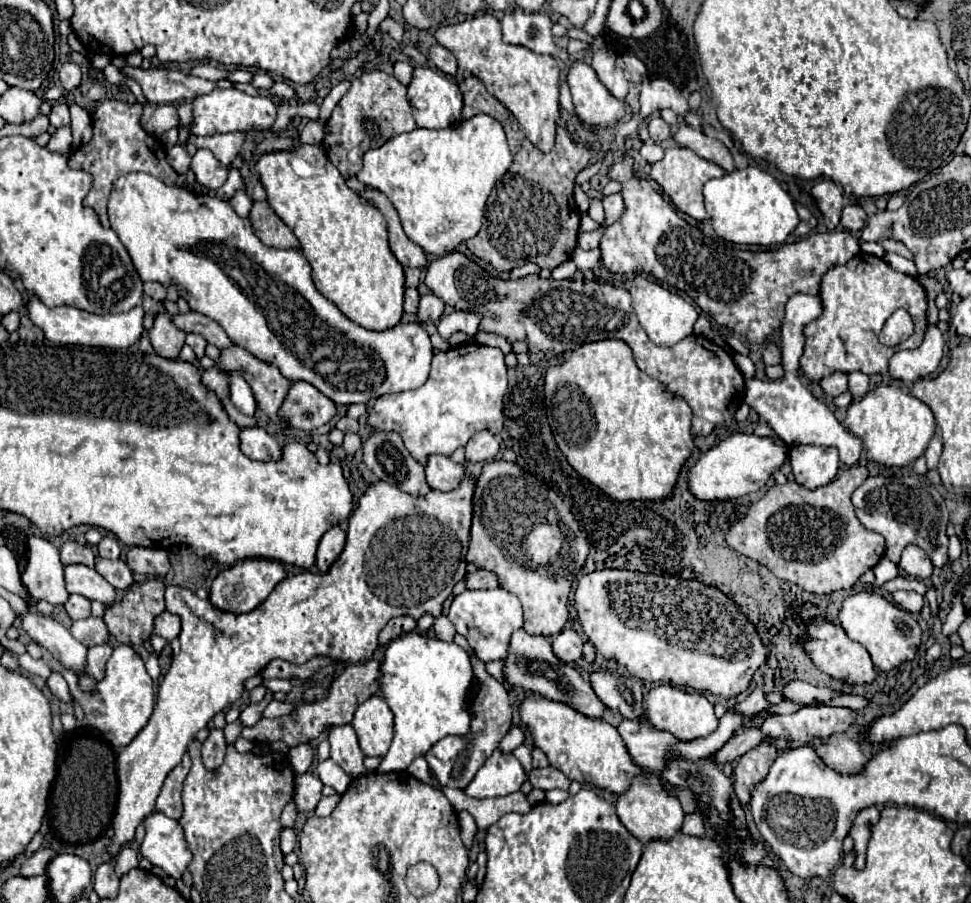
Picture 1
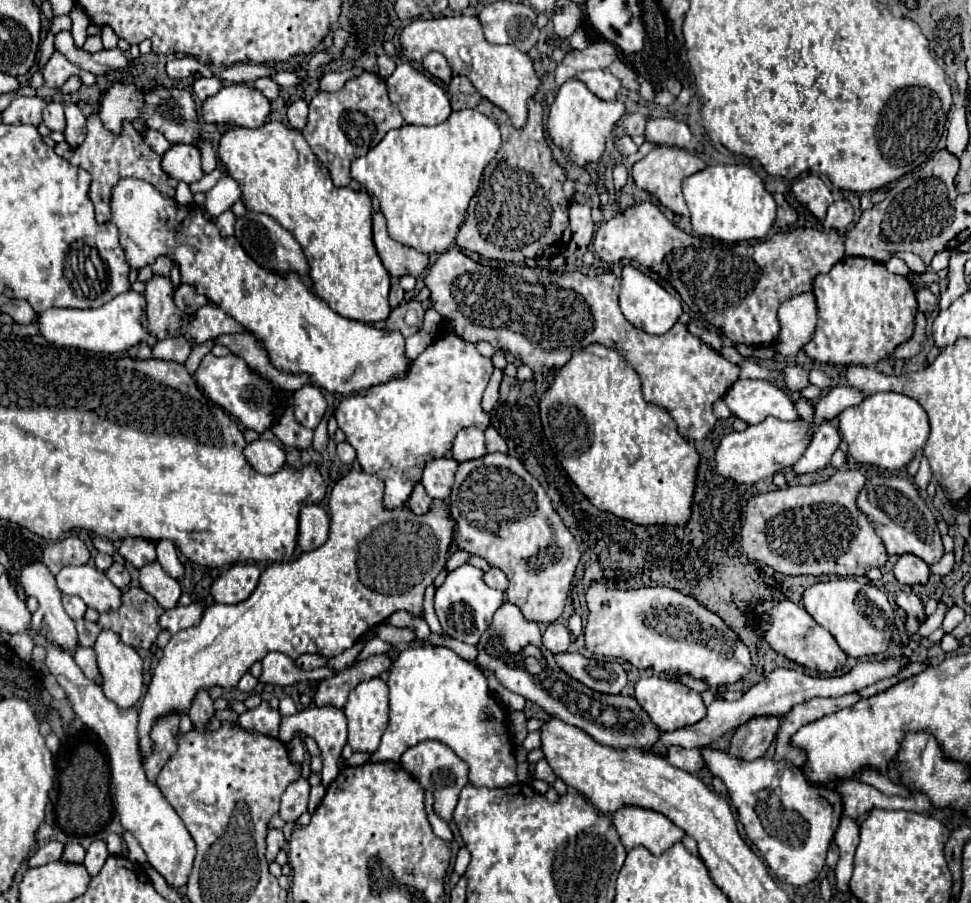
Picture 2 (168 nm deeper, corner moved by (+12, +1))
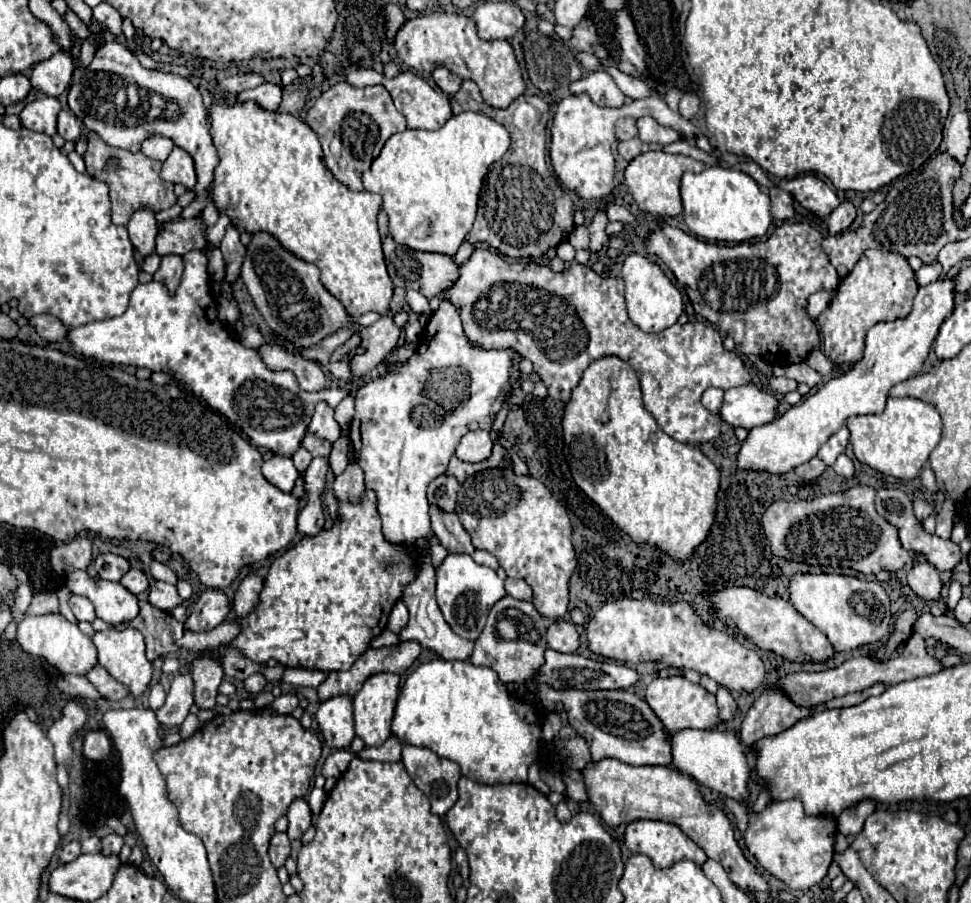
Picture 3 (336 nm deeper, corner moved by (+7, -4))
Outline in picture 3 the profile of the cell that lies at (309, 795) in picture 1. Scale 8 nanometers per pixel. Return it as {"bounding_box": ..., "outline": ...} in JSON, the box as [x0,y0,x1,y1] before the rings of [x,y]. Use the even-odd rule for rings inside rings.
{"bounding_box":[288,798,312,840],"outline":[[[298,798],[298,800],[294,800],[292,804],[290,804],[290,808],[288,808],[288,822],[290,822],[290,826],[288,826],[288,838],[290,840],[300,840],[302,838],[302,834],[308,830],[308,826],[310,826],[310,816],[312,816],[312,812],[310,812],[310,806],[308,806],[308,802],[304,800],[304,798]]]}

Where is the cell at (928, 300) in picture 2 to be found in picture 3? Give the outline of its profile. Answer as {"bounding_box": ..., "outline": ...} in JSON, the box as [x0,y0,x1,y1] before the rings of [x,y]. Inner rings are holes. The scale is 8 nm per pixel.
{"bounding_box":[736,282,954,474],"outline":[[[932,282],[922,286],[914,298],[912,314],[904,320],[896,322],[880,322],[870,328],[866,336],[866,350],[864,358],[854,364],[854,368],[838,378],[826,382],[816,394],[808,396],[804,402],[792,406],[774,422],[764,426],[752,428],[748,438],[742,442],[742,448],[736,456],[736,466],[740,470],[754,470],[754,472],[770,472],[770,474],[786,474],[816,456],[826,442],[848,416],[856,414],[880,414],[886,404],[888,390],[916,376],[930,352],[930,346],[938,334],[940,324],[954,308],[954,282]]]}

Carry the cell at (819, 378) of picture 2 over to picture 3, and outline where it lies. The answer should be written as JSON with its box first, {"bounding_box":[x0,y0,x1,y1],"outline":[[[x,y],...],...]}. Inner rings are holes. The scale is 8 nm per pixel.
{"bounding_box":[772,364,822,388],"outline":[[[804,364],[774,366],[774,368],[772,368],[772,374],[774,374],[774,376],[786,376],[786,378],[794,378],[794,380],[798,380],[798,382],[808,384],[810,388],[814,388],[814,386],[818,386],[818,384],[822,382],[822,376],[820,376],[816,370],[812,370],[812,368],[804,366]]]}

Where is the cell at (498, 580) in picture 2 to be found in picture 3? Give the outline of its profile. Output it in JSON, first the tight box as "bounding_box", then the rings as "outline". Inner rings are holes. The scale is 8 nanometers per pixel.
{"bounding_box":[504,578,532,600],"outline":[[[506,578],[506,580],[504,580],[504,588],[506,588],[506,594],[512,596],[512,598],[530,600],[530,596],[532,596],[532,590],[530,590],[530,586],[528,586],[524,580]]]}

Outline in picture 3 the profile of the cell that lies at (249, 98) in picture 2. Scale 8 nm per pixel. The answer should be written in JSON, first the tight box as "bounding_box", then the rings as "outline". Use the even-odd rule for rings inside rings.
{"bounding_box":[236,84,282,112],"outline":[[[260,84],[252,90],[244,90],[236,96],[236,102],[246,102],[252,100],[256,102],[260,108],[268,110],[268,112],[276,112],[282,100],[282,88],[278,84]]]}

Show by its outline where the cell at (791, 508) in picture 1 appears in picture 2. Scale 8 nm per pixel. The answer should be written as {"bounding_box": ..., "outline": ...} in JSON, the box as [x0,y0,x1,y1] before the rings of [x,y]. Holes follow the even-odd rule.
{"bounding_box":[741,469,889,577],"outline":[[[857,469],[837,471],[827,483],[815,483],[809,487],[795,485],[769,493],[755,495],[745,511],[745,523],[741,531],[741,545],[749,559],[761,561],[783,575],[843,575],[863,577],[871,567],[883,567],[889,561],[889,553],[883,541],[877,537],[873,523],[855,505],[859,491],[865,485],[865,475]]]}

